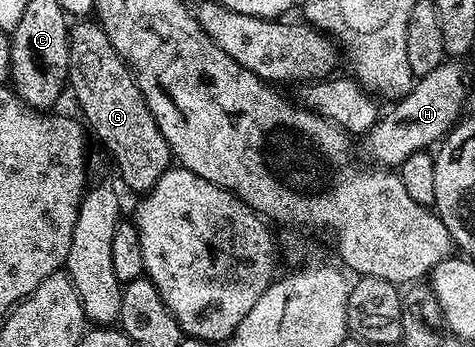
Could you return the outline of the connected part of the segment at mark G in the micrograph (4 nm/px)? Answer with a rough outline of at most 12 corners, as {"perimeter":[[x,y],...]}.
{"perimeter":[[71,25],[70,92],[135,194],[173,167],[127,62]]}

